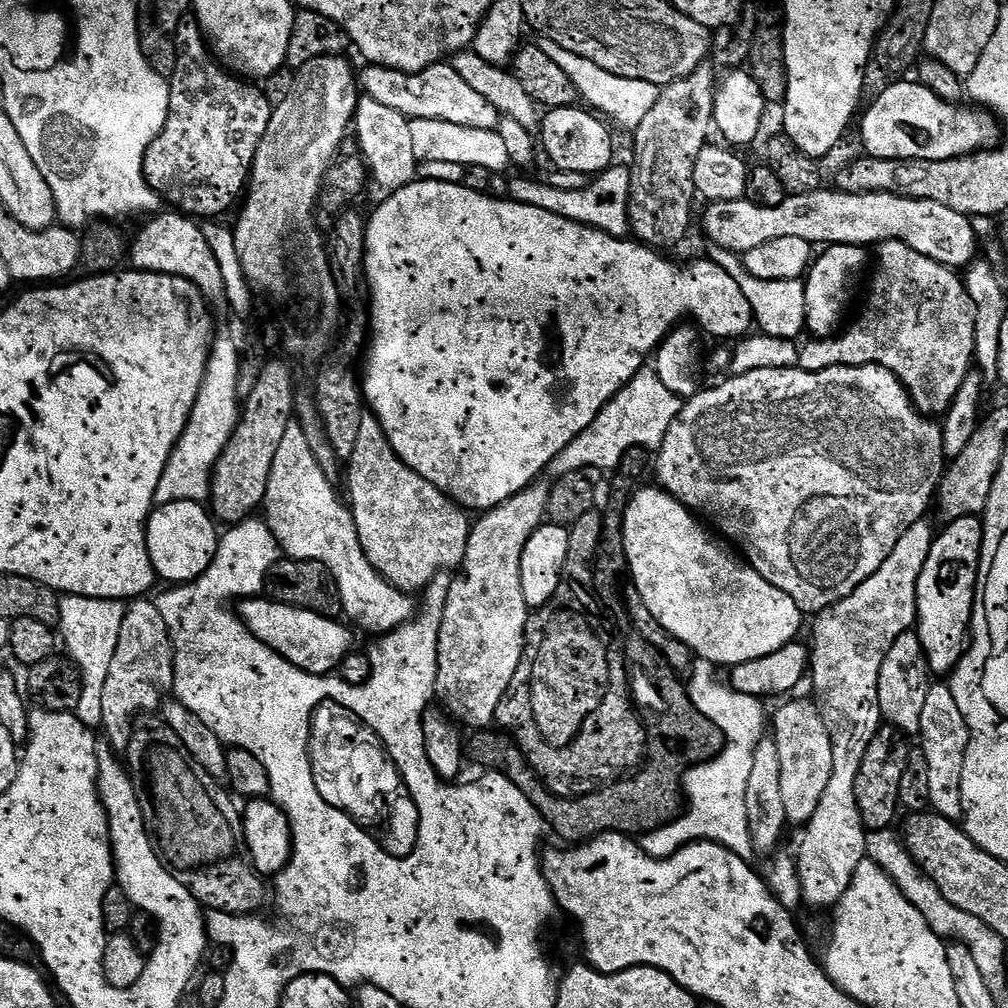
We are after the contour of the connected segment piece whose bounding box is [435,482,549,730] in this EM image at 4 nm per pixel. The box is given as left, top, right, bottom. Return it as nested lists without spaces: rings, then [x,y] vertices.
[[[533,482],[518,494],[511,496],[506,502],[499,504],[498,507],[487,509],[487,511],[481,515],[484,517],[482,517],[477,524],[475,521],[475,523],[471,525],[468,533],[468,545],[466,546],[464,563],[462,565],[462,571],[459,573],[461,576],[457,575],[452,583],[447,585],[448,597],[444,603],[442,626],[438,634],[438,678],[436,679],[435,695],[438,697],[438,700],[441,700],[439,703],[446,709],[449,717],[451,717],[453,721],[459,722],[465,729],[468,727],[472,728],[471,730],[484,730],[495,721],[498,702],[502,702],[502,698],[508,695],[510,682],[514,678],[518,666],[524,663],[524,653],[526,651],[524,646],[524,631],[528,625],[530,609],[526,598],[522,598],[522,550],[526,550],[526,542],[530,542],[530,534],[534,534],[534,530],[538,530],[540,525],[545,523],[548,514],[549,485],[547,483],[540,483],[541,482]]]

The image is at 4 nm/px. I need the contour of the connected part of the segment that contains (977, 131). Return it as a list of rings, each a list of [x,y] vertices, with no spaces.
[[[908,78],[882,89],[876,101],[863,109],[864,117],[863,112],[859,117],[860,140],[867,155],[891,160],[954,160],[1001,143],[1002,124],[991,111],[948,104],[925,84],[904,79]]]

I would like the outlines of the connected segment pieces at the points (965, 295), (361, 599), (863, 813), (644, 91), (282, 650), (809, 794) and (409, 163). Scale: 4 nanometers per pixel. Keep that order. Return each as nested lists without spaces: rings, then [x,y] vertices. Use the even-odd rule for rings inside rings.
[[[900,240],[883,241],[883,243],[875,249],[875,252],[874,268],[876,264],[876,273],[873,274],[872,285],[868,288],[868,301],[864,304],[864,313],[857,318],[856,325],[854,325],[853,328],[845,327],[843,331],[833,335],[831,338],[809,339],[809,344],[806,346],[803,345],[803,347],[800,348],[799,367],[806,369],[808,372],[821,372],[827,368],[837,368],[838,366],[857,368],[863,364],[877,364],[893,372],[893,374],[903,382],[904,387],[908,390],[909,396],[912,397],[912,402],[915,404],[917,412],[929,418],[943,417],[954,402],[955,396],[963,384],[963,380],[974,368],[974,357],[976,354],[976,311],[974,310],[974,302],[970,298],[970,294],[964,289],[963,279],[961,279],[953,269],[946,267],[945,264],[939,264],[930,258],[926,258],[926,254],[918,254]]]
[[[300,423],[286,426],[286,434],[274,458],[266,501],[266,512],[276,516],[276,531],[273,534],[283,555],[293,560],[322,562],[322,566],[326,566],[338,582],[344,616],[357,629],[365,628],[375,634],[393,632],[412,619],[413,597],[402,591],[392,594],[396,596],[384,596],[390,592],[390,585],[366,558],[351,507],[342,499],[341,493],[339,496],[332,489],[332,484],[322,466],[318,466],[314,450],[310,450],[310,442],[306,442],[306,434],[302,434]]]
[[[882,726],[874,734],[870,746],[866,746],[866,758],[862,758],[858,782],[854,782],[854,798],[858,802],[858,814],[868,832],[886,830],[895,825],[896,808],[901,807],[902,774],[906,774],[910,755],[908,740],[909,737],[898,729]]]
[[[547,38],[541,39],[539,46],[546,54],[550,54],[550,58],[554,58],[554,62],[558,62],[558,66],[562,66],[562,70],[566,70],[566,74],[570,74],[570,82],[576,88],[576,96],[584,99],[583,103],[589,109],[595,110],[601,117],[610,116],[628,130],[636,129],[646,119],[646,114],[650,114],[654,102],[658,102],[661,85],[634,78],[618,78],[618,74],[610,74],[610,70],[602,70],[602,66],[594,66],[594,62],[558,46],[558,42]]]
[[[245,598],[239,601],[238,615],[252,631],[254,638],[270,646],[270,650],[274,650],[294,666],[315,676],[335,673],[354,648],[353,629],[347,623],[331,616],[319,616],[310,610],[279,604],[271,598]]]
[[[811,699],[792,700],[784,704],[776,712],[776,717],[771,717],[770,732],[778,746],[778,758],[782,762],[782,803],[786,809],[786,818],[789,825],[807,825],[810,818],[814,818],[814,810],[818,810],[818,802],[822,802],[822,793],[830,783],[830,770],[834,770],[834,748],[830,742],[830,734],[826,730],[826,722],[822,722],[820,709]]]
[[[369,99],[356,105],[354,136],[359,141],[371,179],[374,182],[376,179],[377,186],[382,190],[381,193],[397,192],[417,179],[418,161],[414,154],[414,141],[410,134],[411,125],[412,121],[408,117],[398,114],[398,110],[390,110],[390,106],[382,106]]]

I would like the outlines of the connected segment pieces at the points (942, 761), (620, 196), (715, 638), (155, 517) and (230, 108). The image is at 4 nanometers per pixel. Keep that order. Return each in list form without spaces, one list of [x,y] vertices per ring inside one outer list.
[[[933,683],[926,694],[926,702],[922,709],[922,726],[918,733],[919,751],[926,758],[926,778],[928,779],[928,799],[931,811],[945,816],[947,820],[963,821],[962,810],[962,766],[966,766],[966,750],[968,749],[968,727],[966,718],[962,718],[962,710],[958,710],[958,702],[954,702],[954,694],[947,683]]]
[[[613,166],[604,169],[595,178],[589,179],[582,190],[558,190],[553,184],[531,180],[528,174],[516,174],[508,181],[507,195],[518,204],[538,206],[542,210],[550,210],[550,214],[558,214],[567,220],[585,224],[591,228],[602,230],[611,236],[621,238],[629,235],[628,203],[630,202],[631,167]]]
[[[659,486],[648,487],[637,488],[632,494],[632,501],[628,503],[628,509],[624,511],[624,549],[628,559],[627,571],[630,573],[630,580],[632,576],[631,583],[638,590],[638,594],[642,594],[642,602],[646,602],[646,610],[650,610],[650,614],[654,614],[654,618],[662,622],[666,631],[674,638],[678,638],[678,642],[682,642],[699,659],[708,660],[717,666],[723,666],[723,664],[735,666],[742,662],[750,662],[754,658],[766,658],[766,654],[774,654],[774,650],[782,650],[782,646],[793,643],[799,637],[796,635],[800,632],[800,619],[802,619],[800,607],[794,602],[794,598],[778,590],[778,586],[766,582],[766,578],[762,578],[762,574],[758,574],[758,570],[754,570],[752,565],[741,559],[739,555],[731,556],[723,548],[725,547],[723,543],[715,544],[712,541],[713,533],[693,513],[688,511],[685,504],[678,503],[669,492]]]
[[[194,500],[170,502],[153,507],[146,525],[146,546],[157,577],[161,581],[169,580],[167,582],[169,585],[179,586],[191,584],[193,580],[202,575],[210,566],[210,562],[214,562],[214,554],[220,545],[221,533],[216,532],[216,527],[218,524],[213,513],[203,503]]]
[[[185,18],[176,28],[176,69],[170,77],[170,106],[166,126],[146,150],[144,177],[165,205],[192,218],[220,216],[241,199],[250,180],[258,146],[270,126],[273,104],[255,83],[225,70],[214,59],[200,25]]]

